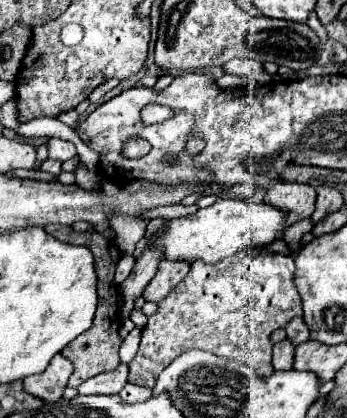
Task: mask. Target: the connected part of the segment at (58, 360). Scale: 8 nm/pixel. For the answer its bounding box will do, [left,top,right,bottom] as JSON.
[24,354,72,402]

